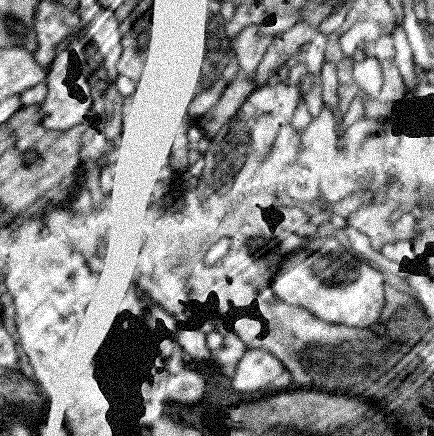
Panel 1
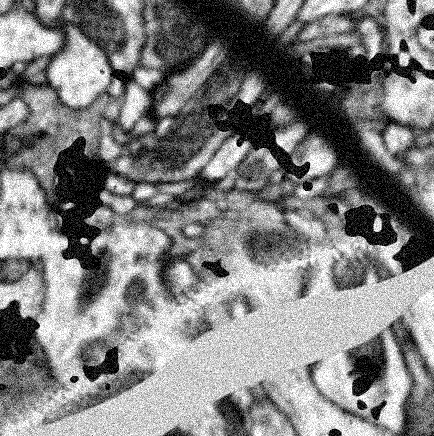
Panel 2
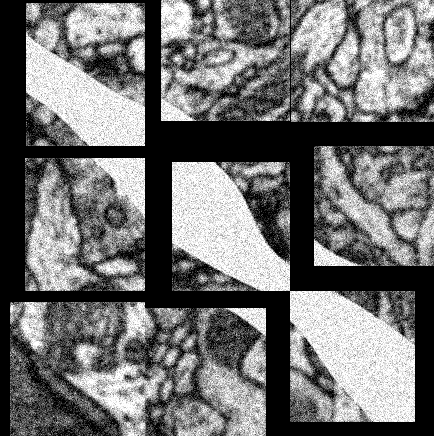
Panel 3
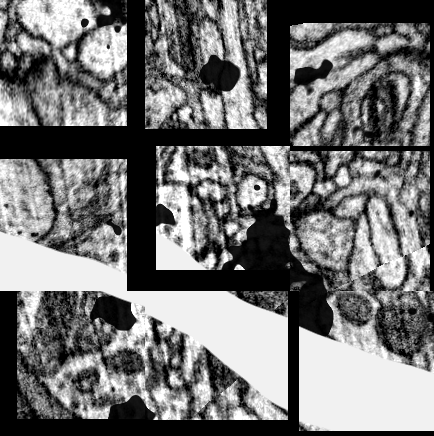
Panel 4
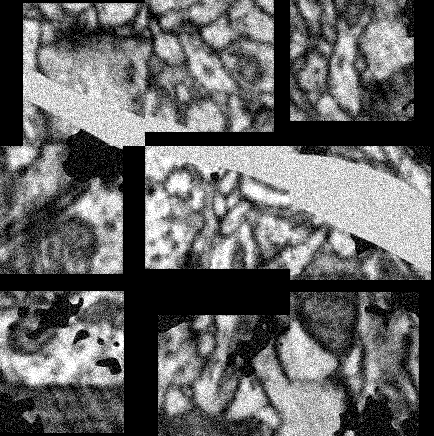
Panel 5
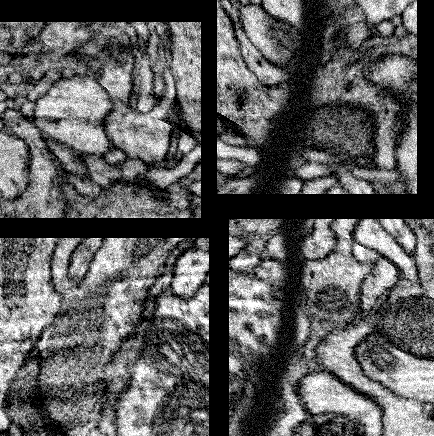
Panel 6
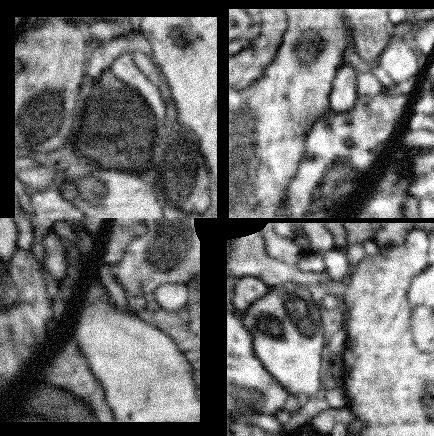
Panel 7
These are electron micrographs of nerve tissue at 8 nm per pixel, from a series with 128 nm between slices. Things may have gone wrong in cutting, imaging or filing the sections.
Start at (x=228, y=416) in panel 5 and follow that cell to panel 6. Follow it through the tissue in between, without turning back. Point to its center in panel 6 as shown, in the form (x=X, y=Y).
(x=329, y=396)

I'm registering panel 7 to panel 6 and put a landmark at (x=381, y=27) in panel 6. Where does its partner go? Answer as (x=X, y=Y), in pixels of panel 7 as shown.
(x=129, y=308)

